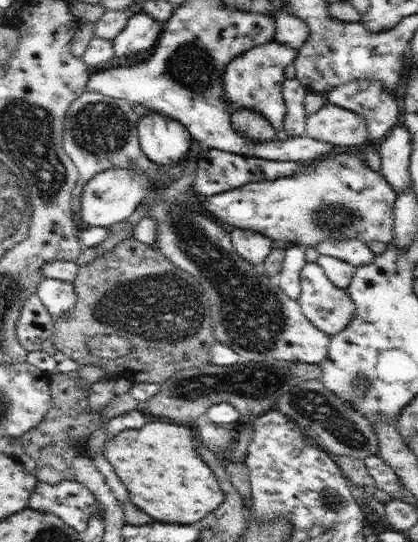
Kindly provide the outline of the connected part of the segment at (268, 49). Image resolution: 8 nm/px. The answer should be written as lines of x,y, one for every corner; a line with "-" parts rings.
273,41
258,44
256,47
238,55
227,65
223,75
224,99
230,111
238,109
252,109
266,117
281,134
284,131
284,117
286,112
282,86
285,81
285,67
294,64
295,51
291,46

